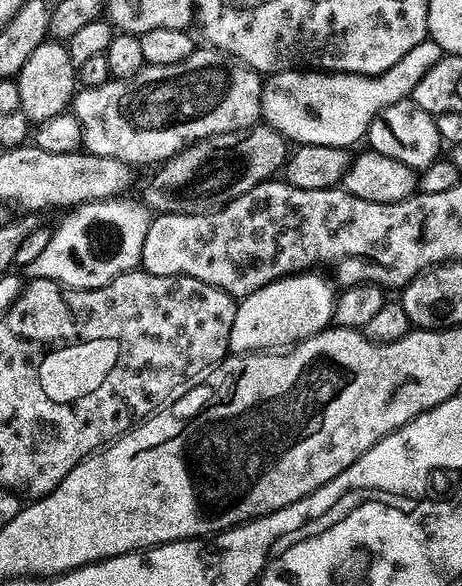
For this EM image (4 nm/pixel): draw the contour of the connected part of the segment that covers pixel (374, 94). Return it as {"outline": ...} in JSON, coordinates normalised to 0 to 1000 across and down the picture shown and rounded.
{"outline":[[[922,65],[907,72],[864,106],[838,119],[818,125],[816,130],[788,130],[777,123],[714,123],[710,119],[610,119],[571,131],[565,147],[565,196],[571,210],[593,218],[606,232],[636,247],[686,247],[690,251],[729,251],[736,254],[762,254],[771,239],[792,237],[803,208],[831,184],[846,181],[846,174],[892,166],[898,147],[907,147],[907,133],[942,113],[957,99],[955,80],[935,65]]]}

